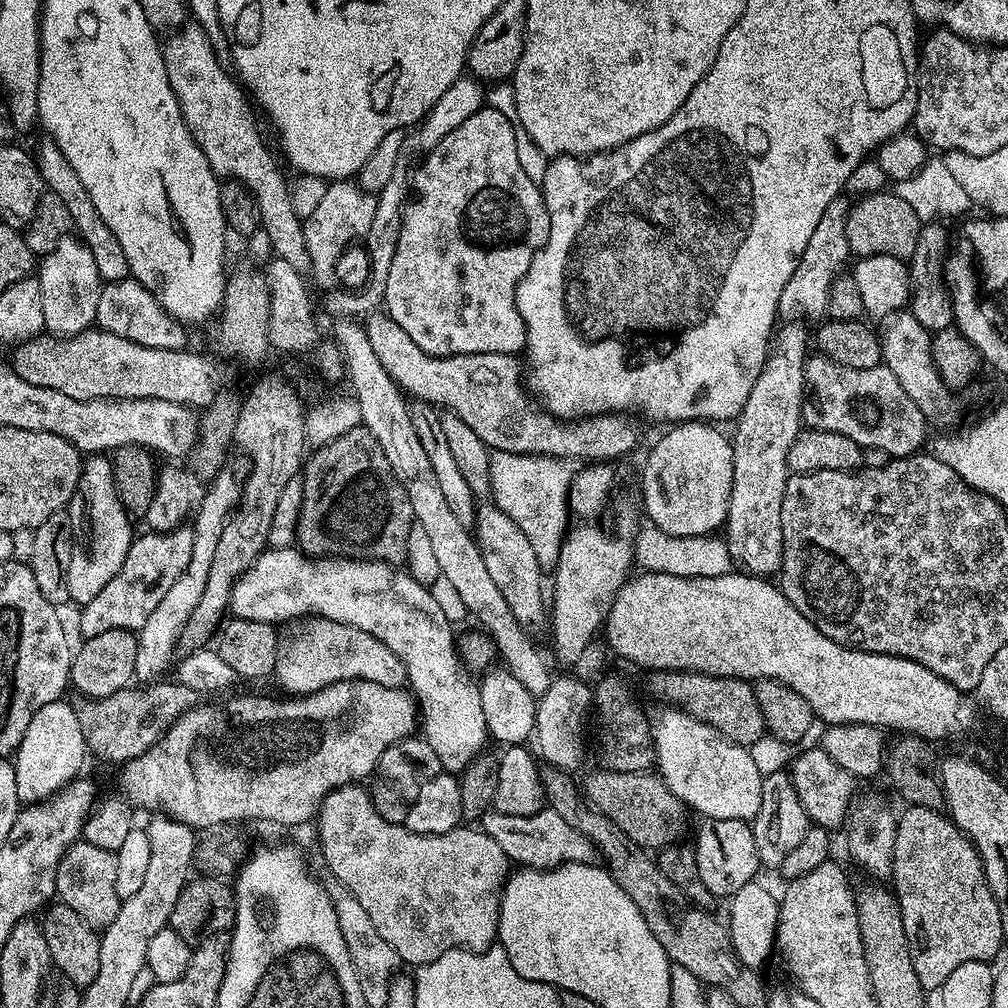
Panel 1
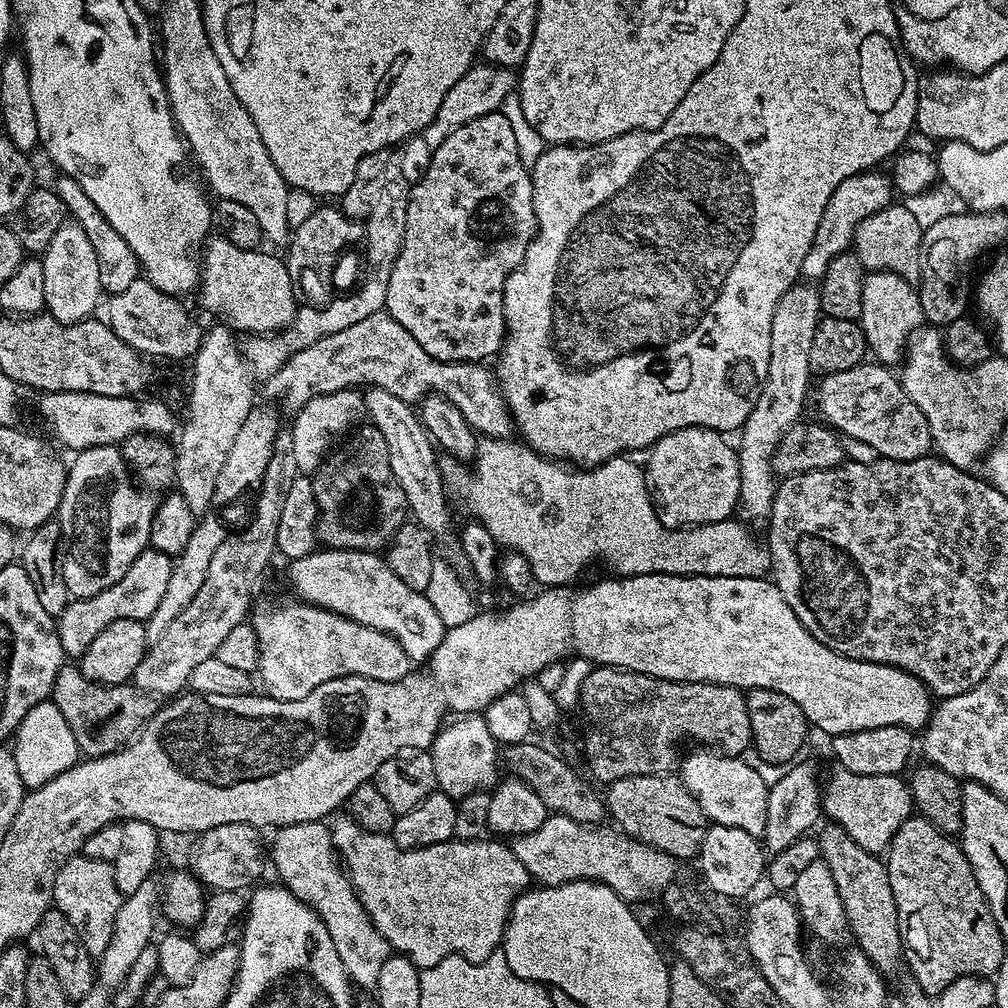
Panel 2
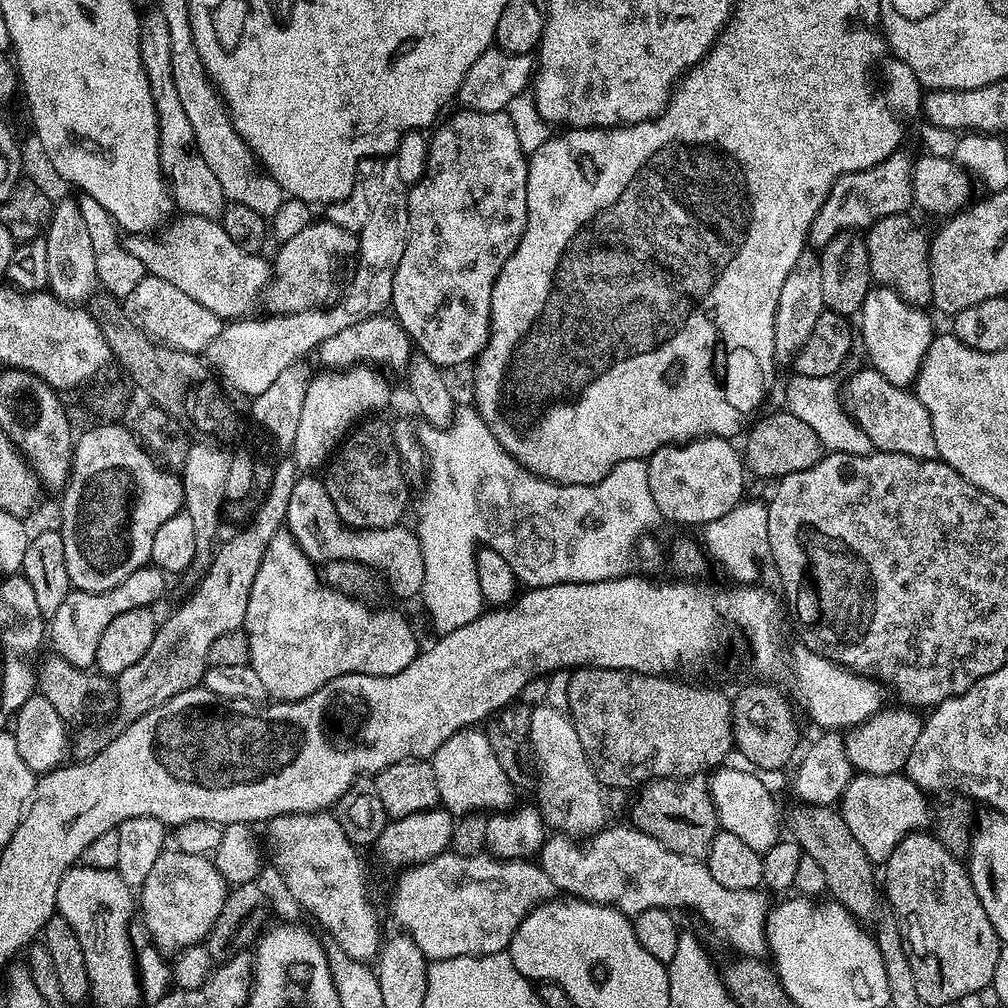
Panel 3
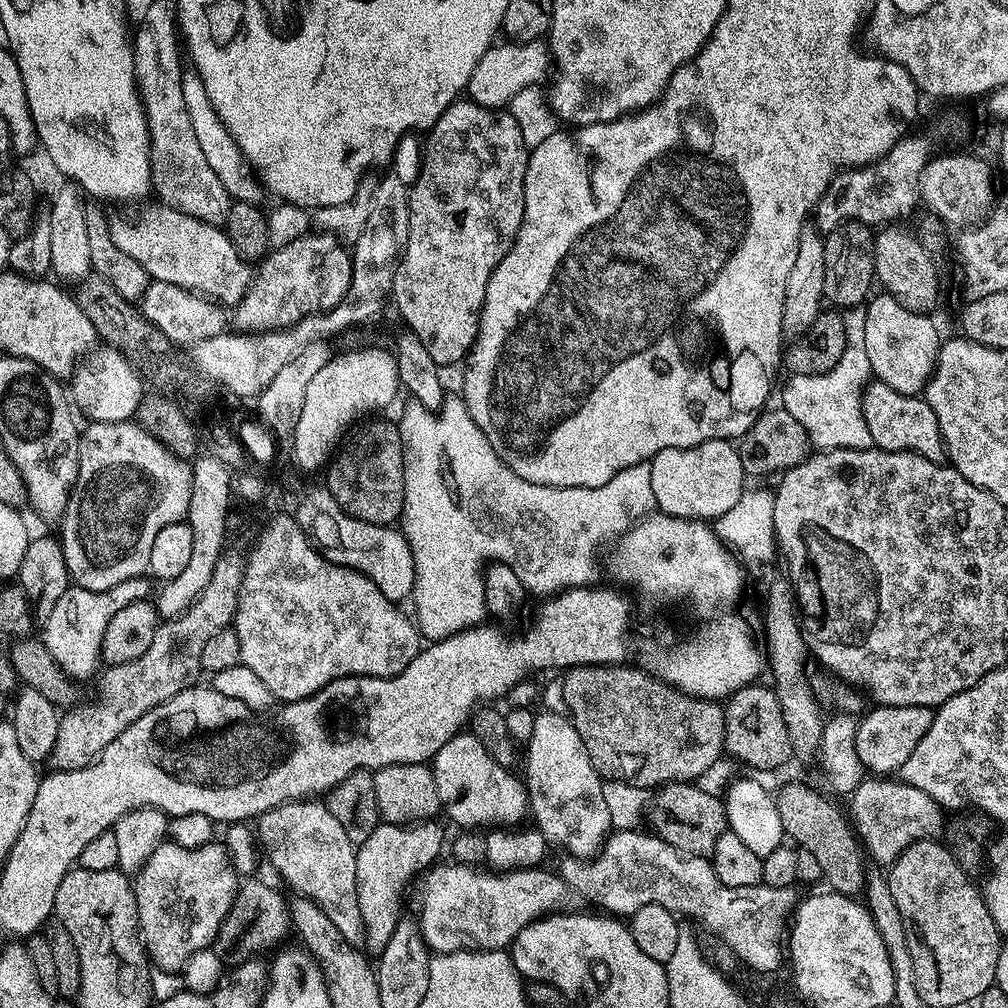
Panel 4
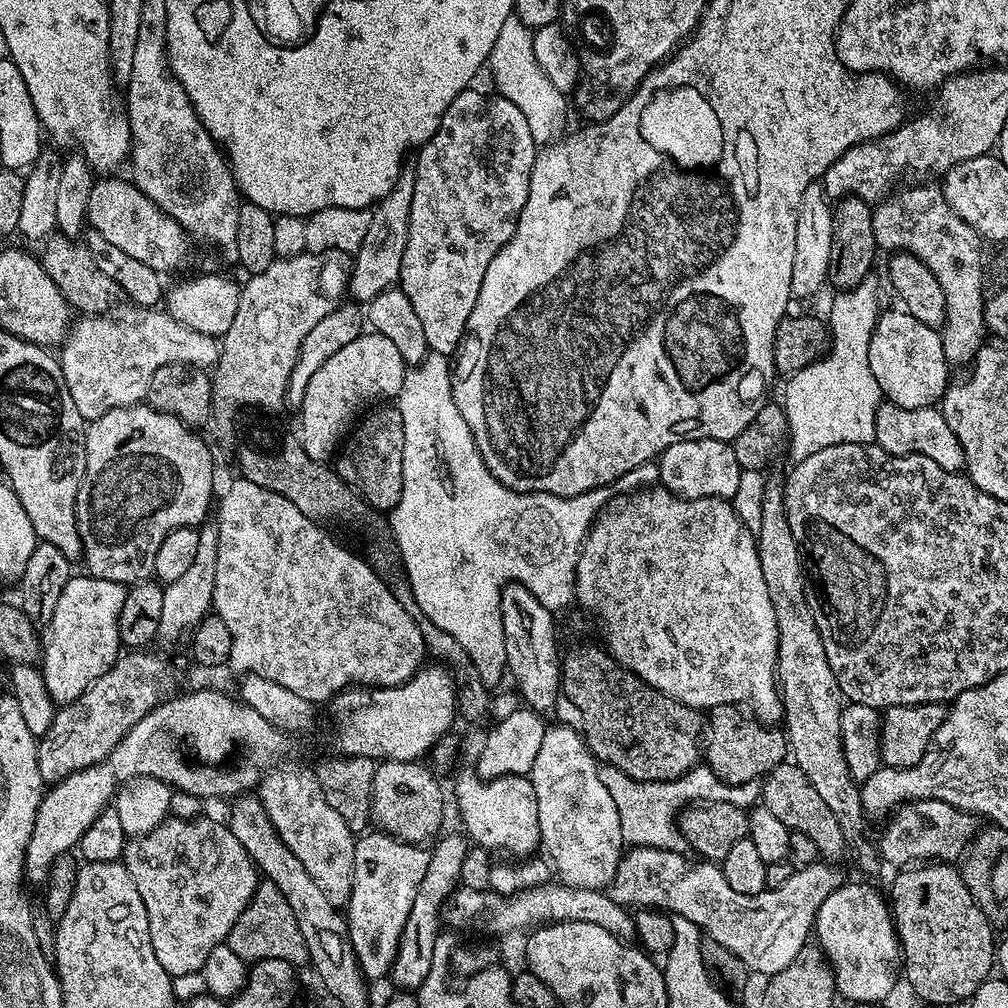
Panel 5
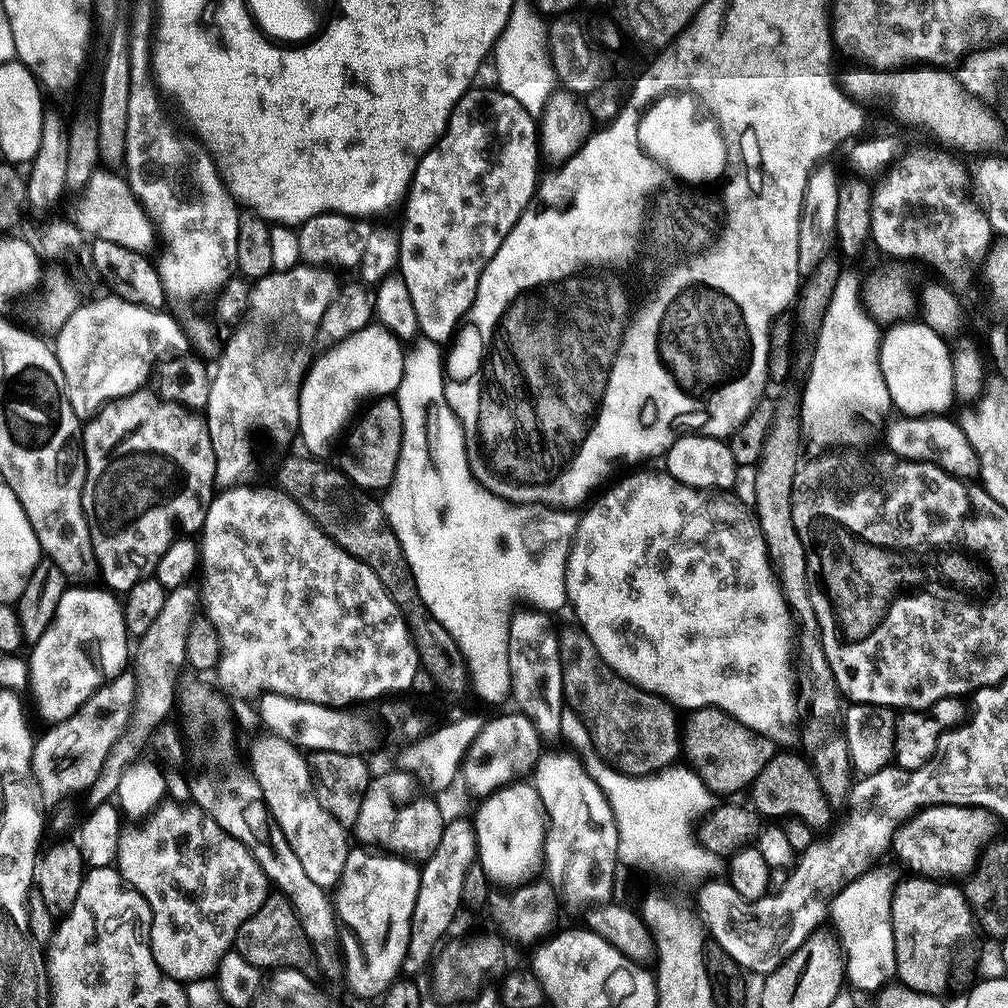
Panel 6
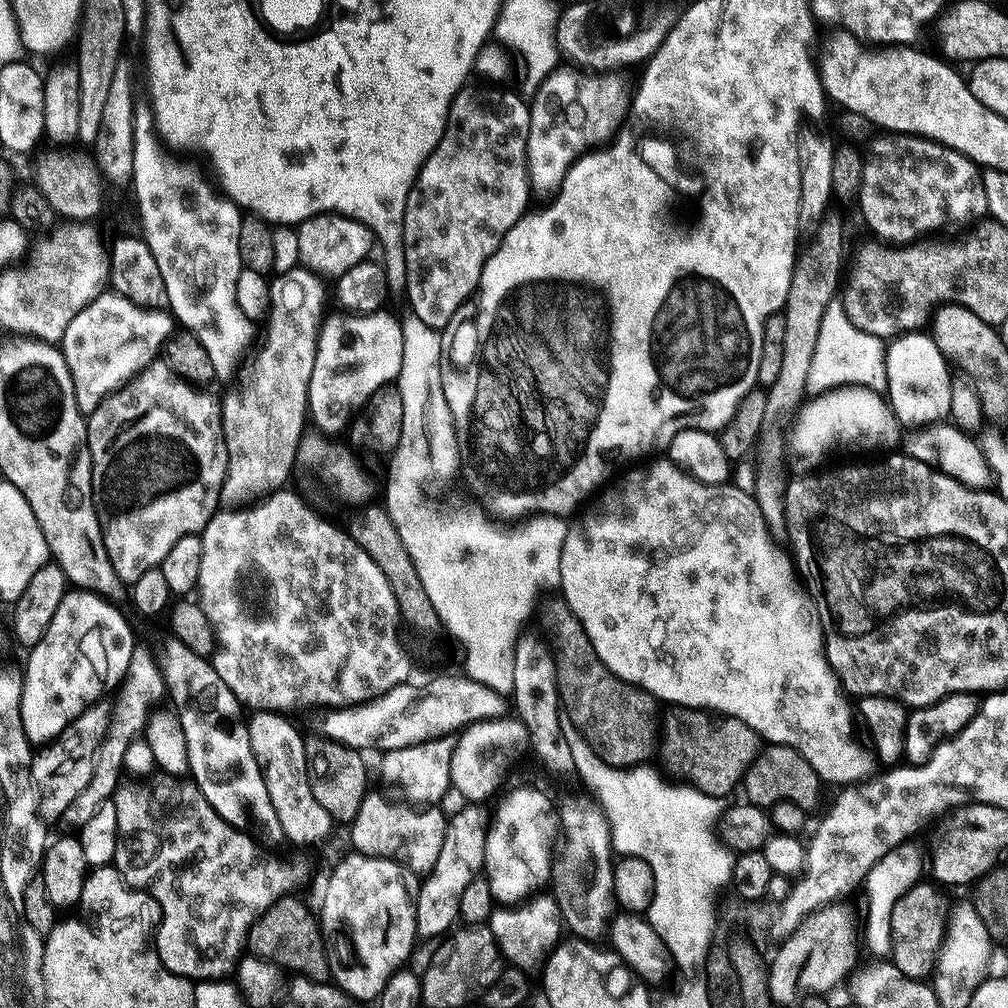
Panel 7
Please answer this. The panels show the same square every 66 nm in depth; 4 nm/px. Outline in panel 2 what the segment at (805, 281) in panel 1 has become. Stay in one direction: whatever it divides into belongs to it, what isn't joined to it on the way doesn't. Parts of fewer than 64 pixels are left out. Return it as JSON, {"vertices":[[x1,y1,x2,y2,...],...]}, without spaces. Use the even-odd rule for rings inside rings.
{"vertices":[[869,170,846,178,846,182,838,186,834,194,830,194,830,202,826,202,826,210,822,210,818,230,814,230,814,242,810,242,810,250,800,267,801,273,809,281,820,282,830,262,841,253,849,251,858,222,862,222,862,218,876,214,878,210,890,206,893,202,894,185,891,175,884,173,883,176,880,170]]}

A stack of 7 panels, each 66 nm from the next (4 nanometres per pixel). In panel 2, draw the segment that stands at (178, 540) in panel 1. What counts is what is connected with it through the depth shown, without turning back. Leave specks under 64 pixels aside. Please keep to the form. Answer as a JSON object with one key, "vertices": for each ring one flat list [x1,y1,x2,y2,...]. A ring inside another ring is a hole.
{"vertices":[[149,546,141,556,134,558,134,566,130,566,130,570,126,570,126,574,122,574,122,578,114,582,114,586,90,598,69,599,58,618,58,645,60,644,61,650,68,655,65,657,79,658,86,646,90,646,90,642,94,642,94,638,98,638,98,634,102,634,102,630,110,626,110,622,118,622,122,618,147,622,154,610,158,610,162,594,166,594,173,563,173,557]]}

